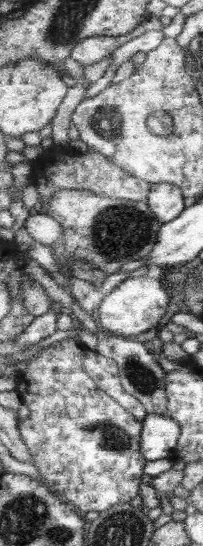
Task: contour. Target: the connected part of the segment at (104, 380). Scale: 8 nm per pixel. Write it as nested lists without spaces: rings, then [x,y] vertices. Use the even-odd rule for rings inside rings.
[[[88,350],[85,359],[86,371],[93,380],[110,394],[121,406],[124,406],[135,418],[143,421],[148,415],[146,406],[135,396],[129,394],[122,385],[120,368],[111,358],[99,354],[96,350]]]

